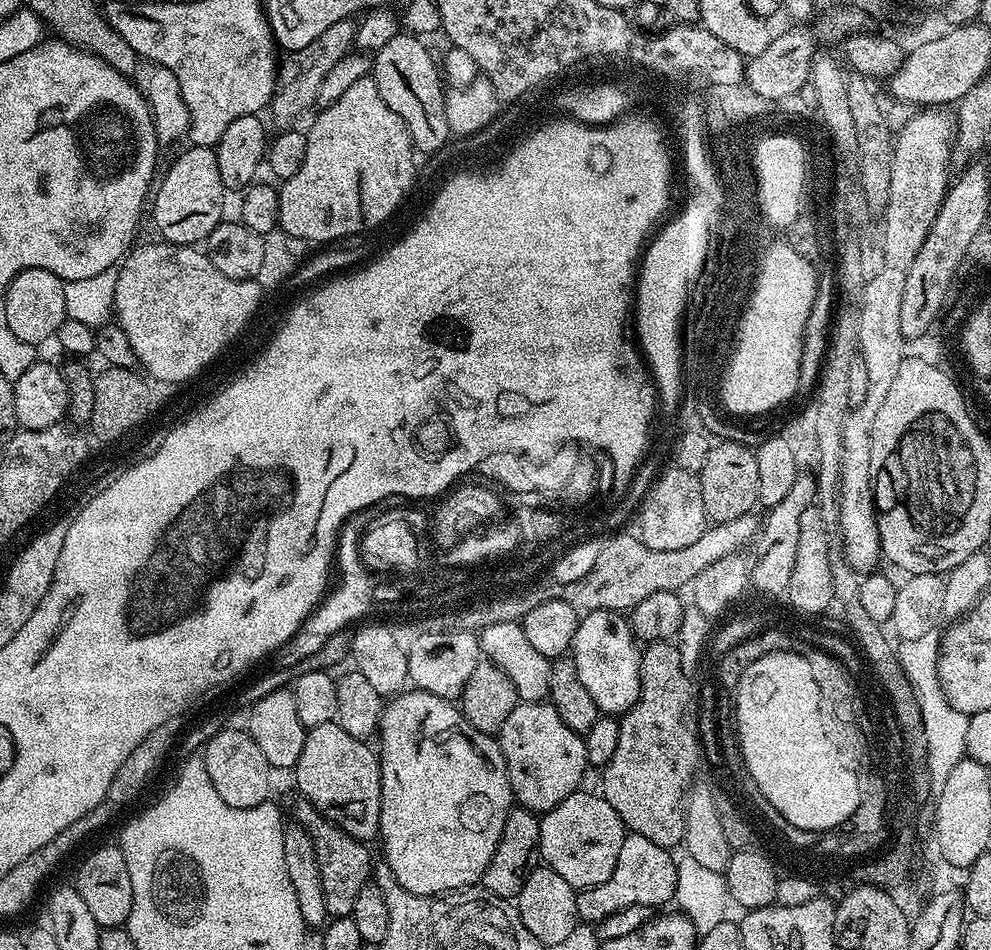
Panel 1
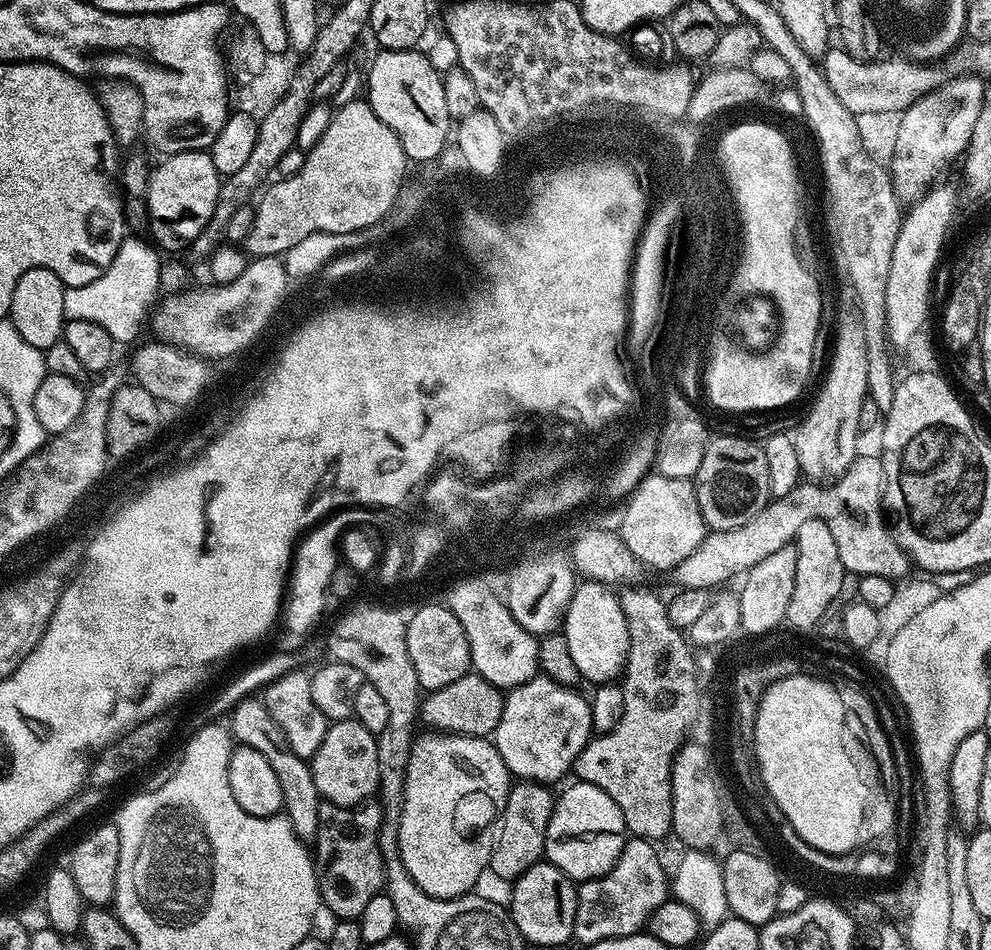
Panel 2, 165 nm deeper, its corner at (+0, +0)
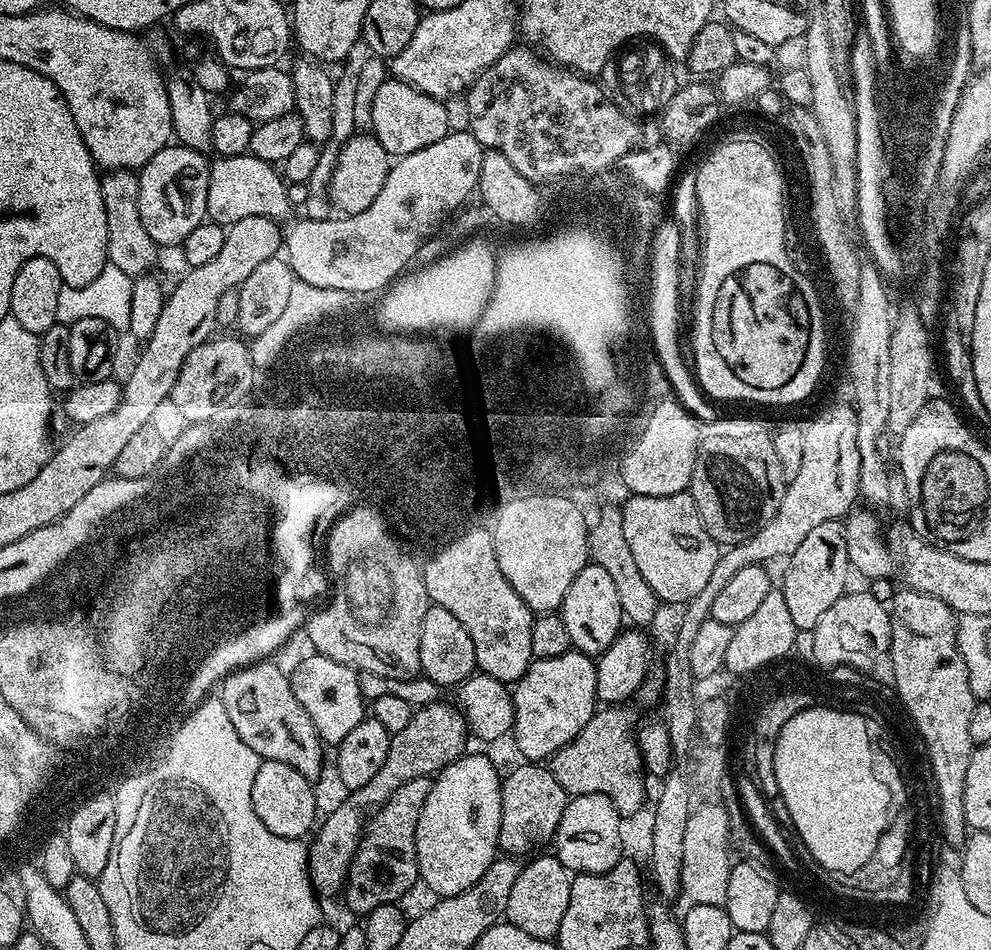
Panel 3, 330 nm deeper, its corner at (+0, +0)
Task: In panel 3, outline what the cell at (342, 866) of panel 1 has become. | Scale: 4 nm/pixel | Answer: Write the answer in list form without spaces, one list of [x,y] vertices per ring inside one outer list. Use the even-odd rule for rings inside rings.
[[[429,777],[414,778],[394,790],[392,797],[375,809],[376,817],[367,821],[342,889],[342,897],[350,911],[366,914],[383,904],[403,901],[403,896],[418,884],[420,871],[416,861],[416,819],[431,789],[432,780]]]

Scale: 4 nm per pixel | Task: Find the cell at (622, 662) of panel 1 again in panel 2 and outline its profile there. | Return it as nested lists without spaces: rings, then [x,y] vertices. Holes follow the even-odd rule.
[[[590,579],[577,583],[564,616],[562,631],[566,642],[570,642],[570,654],[581,677],[589,680],[592,686],[613,683],[623,673],[624,663],[628,661],[630,634],[626,630],[620,597],[609,585]]]

